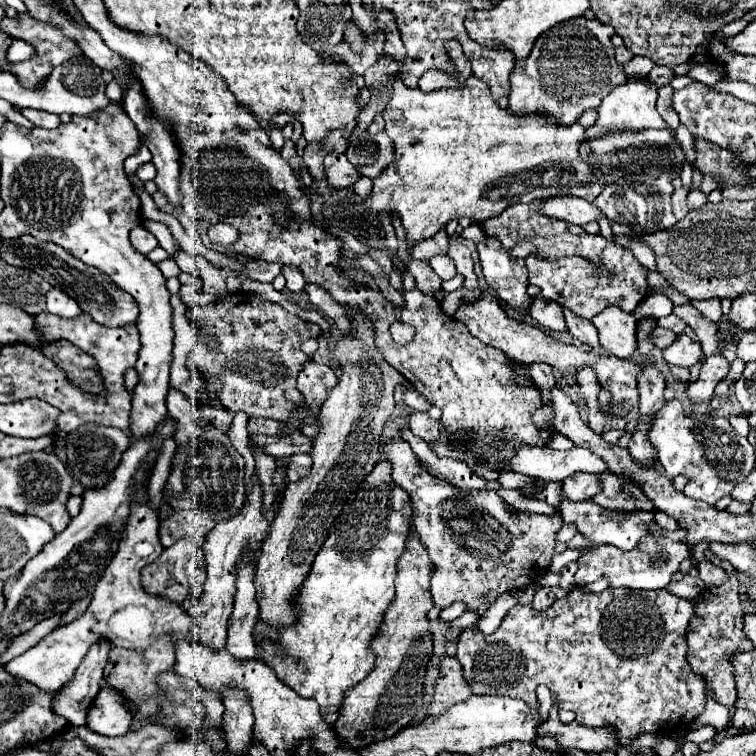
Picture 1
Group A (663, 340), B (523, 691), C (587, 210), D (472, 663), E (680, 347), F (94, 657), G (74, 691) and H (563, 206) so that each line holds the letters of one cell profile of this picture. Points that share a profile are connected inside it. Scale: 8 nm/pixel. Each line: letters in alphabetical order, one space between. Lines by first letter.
A
B D
C H
E
F G

